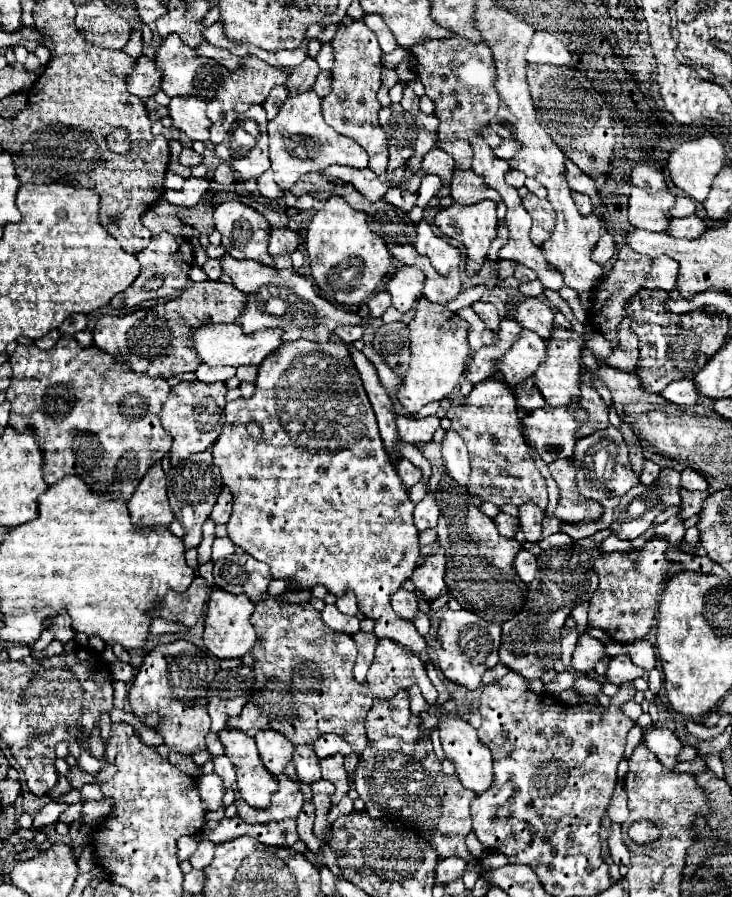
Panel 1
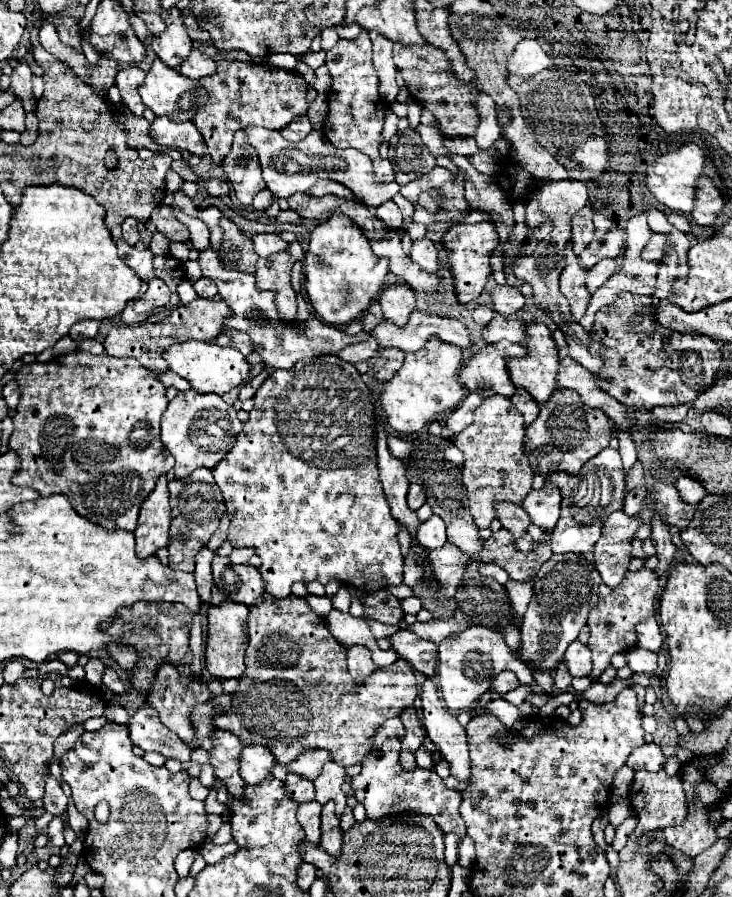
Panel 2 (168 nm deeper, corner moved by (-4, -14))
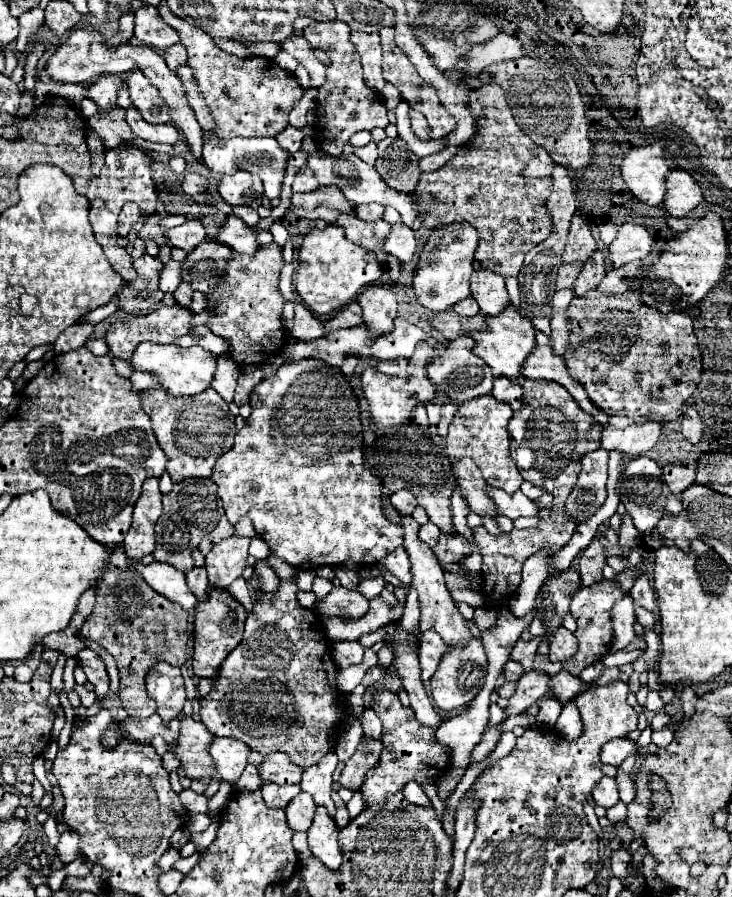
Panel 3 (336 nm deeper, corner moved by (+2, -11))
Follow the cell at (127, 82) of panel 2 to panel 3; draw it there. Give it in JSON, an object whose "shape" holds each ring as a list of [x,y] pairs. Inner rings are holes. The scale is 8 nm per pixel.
{"shape":[[[102,75],[98,81],[92,83],[88,97],[94,99],[100,107],[100,111],[112,111],[116,109],[116,97],[122,89],[122,79],[118,75]]]}

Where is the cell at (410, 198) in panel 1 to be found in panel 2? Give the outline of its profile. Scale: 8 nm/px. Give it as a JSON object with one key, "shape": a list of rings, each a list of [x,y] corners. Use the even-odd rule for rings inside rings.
{"shape":[[[392,200],[390,202],[384,202],[382,206],[376,208],[376,218],[382,220],[388,228],[402,226],[402,212],[398,210],[398,206]]]}

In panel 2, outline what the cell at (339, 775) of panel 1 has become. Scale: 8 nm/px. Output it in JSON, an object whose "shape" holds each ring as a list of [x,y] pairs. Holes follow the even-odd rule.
{"shape":[[[326,762],[326,766],[322,766],[322,774],[314,780],[314,788],[316,788],[314,800],[320,804],[334,800],[338,816],[346,808],[346,794],[342,792],[344,778],[346,778],[346,772],[342,766],[338,766],[334,762]]]}

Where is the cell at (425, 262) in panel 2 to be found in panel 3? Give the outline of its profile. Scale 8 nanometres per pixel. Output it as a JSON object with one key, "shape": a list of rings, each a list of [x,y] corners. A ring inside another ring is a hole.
{"shape":[[[394,225],[386,243],[384,243],[384,251],[398,257],[402,263],[408,263],[414,259],[416,251],[418,251],[418,243],[414,237],[414,231],[406,225]]]}

